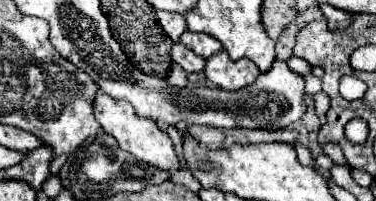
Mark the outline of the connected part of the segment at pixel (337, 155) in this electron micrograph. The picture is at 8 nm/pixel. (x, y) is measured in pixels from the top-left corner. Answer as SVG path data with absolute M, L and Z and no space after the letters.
M323 143L321 147L323 147L323 153L325 153L327 157L331 157L331 159L333 159L333 163L347 165L347 159L345 159L343 151L339 149L339 145L335 145L335 143Z

